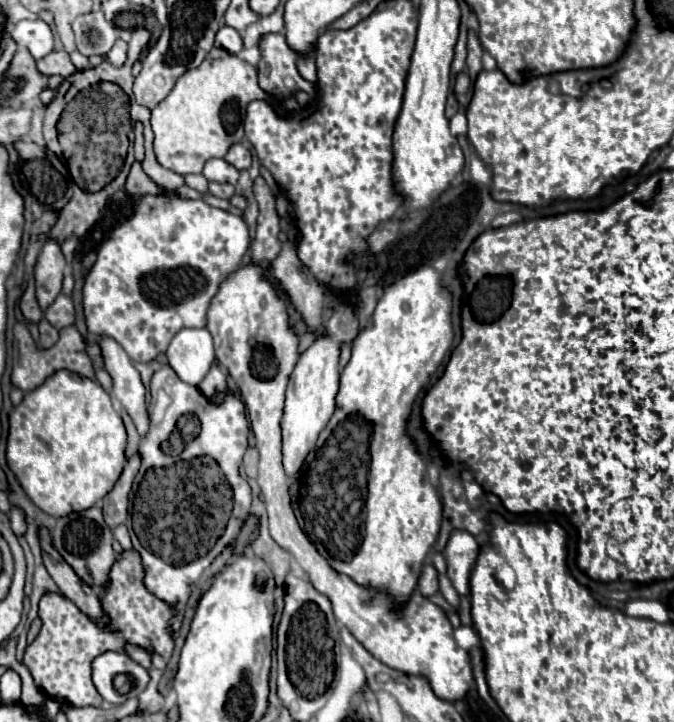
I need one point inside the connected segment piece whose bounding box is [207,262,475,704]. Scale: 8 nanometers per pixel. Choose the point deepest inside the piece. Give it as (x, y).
(248, 320)

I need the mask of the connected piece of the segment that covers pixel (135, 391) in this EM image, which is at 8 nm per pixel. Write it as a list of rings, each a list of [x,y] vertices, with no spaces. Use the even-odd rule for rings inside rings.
[[[97,338],[105,368],[113,378],[111,394],[121,402],[125,412],[131,416],[139,434],[145,436],[149,430],[149,408],[147,408],[147,390],[141,382],[139,372],[133,362],[127,358],[125,350],[111,338]]]

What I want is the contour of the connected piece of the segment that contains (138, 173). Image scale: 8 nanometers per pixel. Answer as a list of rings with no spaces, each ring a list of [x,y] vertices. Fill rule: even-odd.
[[[133,162],[123,190],[129,192],[129,194],[137,194],[137,196],[141,196],[141,194],[157,194],[157,192],[161,194],[163,192],[163,190],[159,190],[159,186],[155,186],[151,182],[151,178],[147,178],[147,174],[141,170],[139,162]]]

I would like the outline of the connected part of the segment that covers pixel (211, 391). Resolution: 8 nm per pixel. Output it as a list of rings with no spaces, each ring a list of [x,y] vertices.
[[[211,366],[209,374],[203,378],[203,382],[197,386],[207,398],[213,398],[219,392],[227,392],[227,376],[219,366]]]

